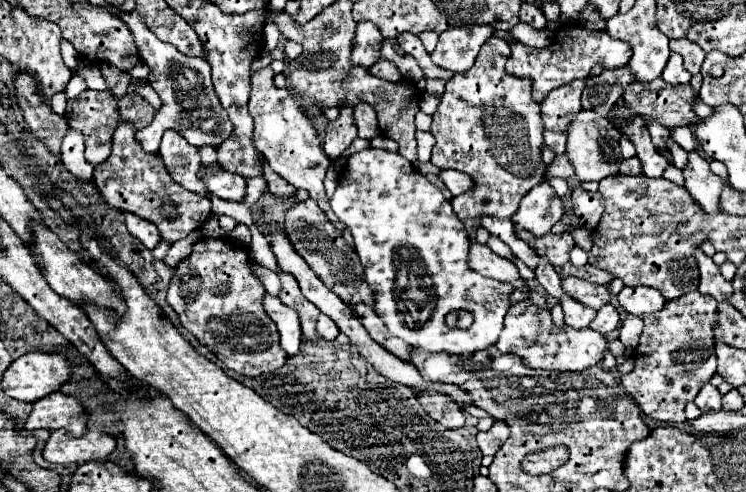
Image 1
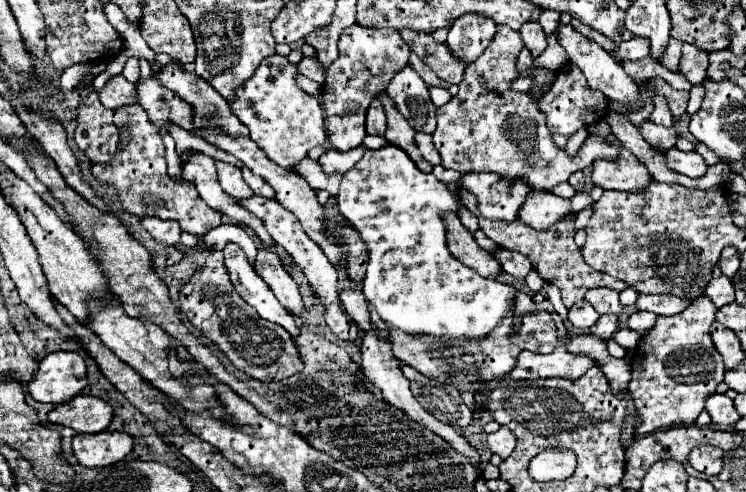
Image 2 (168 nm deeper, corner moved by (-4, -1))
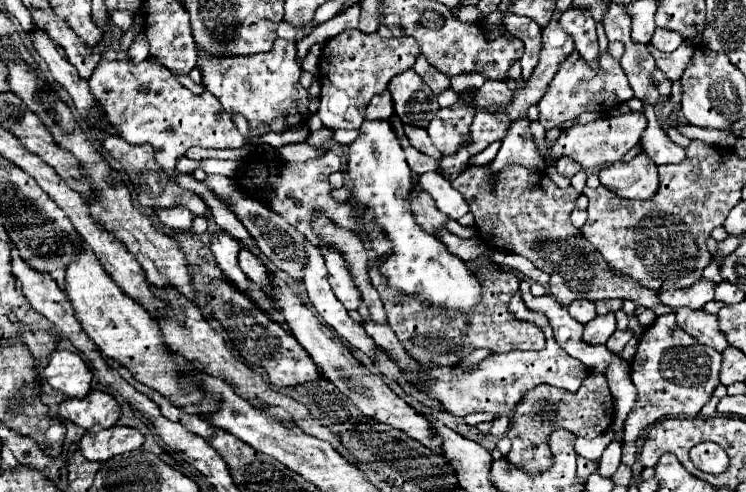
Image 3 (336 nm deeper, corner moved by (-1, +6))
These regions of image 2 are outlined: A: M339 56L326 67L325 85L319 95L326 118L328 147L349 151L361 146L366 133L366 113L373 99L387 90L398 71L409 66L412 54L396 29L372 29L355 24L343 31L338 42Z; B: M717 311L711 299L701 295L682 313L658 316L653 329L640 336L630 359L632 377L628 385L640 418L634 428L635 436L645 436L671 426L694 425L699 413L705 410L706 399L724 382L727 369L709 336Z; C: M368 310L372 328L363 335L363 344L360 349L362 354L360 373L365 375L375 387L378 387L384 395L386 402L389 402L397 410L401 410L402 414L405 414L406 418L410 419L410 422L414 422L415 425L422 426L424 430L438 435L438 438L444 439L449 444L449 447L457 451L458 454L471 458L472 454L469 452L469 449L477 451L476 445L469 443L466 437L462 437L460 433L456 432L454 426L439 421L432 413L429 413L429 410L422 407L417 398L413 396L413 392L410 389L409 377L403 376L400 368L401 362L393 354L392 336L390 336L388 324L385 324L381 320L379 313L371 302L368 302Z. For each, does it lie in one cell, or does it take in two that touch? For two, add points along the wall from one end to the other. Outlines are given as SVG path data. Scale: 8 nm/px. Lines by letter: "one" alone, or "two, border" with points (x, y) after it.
A: one
B: one
C: one

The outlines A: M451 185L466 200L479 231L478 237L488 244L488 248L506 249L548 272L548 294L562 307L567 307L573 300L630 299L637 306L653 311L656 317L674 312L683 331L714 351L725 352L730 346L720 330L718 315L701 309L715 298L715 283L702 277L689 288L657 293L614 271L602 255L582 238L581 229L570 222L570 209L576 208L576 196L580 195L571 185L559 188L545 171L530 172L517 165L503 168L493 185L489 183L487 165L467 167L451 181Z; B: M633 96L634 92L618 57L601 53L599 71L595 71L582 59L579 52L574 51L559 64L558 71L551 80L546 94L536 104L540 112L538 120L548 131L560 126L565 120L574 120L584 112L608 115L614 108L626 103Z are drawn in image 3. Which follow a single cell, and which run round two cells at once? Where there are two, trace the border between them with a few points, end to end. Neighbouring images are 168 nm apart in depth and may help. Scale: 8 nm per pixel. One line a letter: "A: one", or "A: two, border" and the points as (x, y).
A: two, border (658, 293), (657, 297), (670, 307), (687, 306), (693, 309), (701, 309)
B: one

